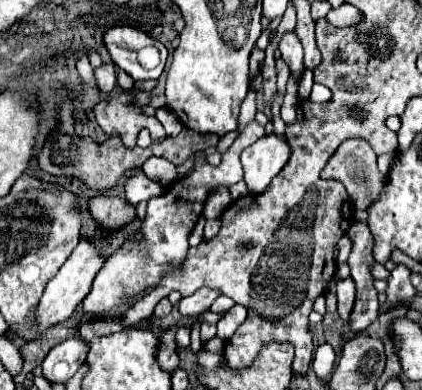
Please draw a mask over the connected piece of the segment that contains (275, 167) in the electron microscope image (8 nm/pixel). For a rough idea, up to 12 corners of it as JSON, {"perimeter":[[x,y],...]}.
{"perimeter":[[264,135],[242,151],[250,193],[262,193],[290,159],[286,137]]}

